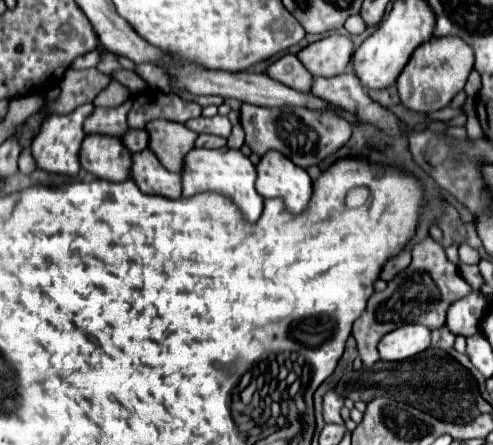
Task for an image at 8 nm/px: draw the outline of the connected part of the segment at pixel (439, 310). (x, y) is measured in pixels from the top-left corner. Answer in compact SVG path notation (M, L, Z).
M432 237L422 239L412 247L412 263L408 269L398 273L392 281L388 281L388 287L382 293L374 293L368 299L368 305L364 313L354 321L352 337L358 345L358 355L364 363L364 367L372 367L376 361L380 361L378 343L380 339L408 323L420 323L428 329L440 329L446 323L446 309L452 301L468 295L470 285L460 277L454 263L446 259L446 253L440 243L434 243Z

